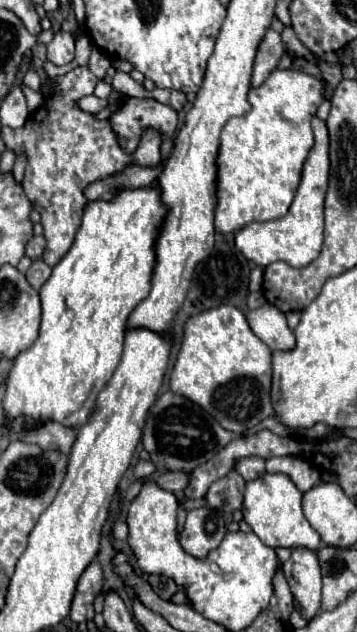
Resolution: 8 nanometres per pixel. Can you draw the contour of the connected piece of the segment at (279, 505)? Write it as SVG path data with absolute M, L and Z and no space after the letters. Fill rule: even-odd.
M264 473L262 477L248 481L244 491L244 521L252 527L252 531L262 539L268 547L306 547L306 549L318 549L320 547L320 535L316 529L306 521L302 513L302 493L296 489L296 485L290 481L290 477L282 473Z

